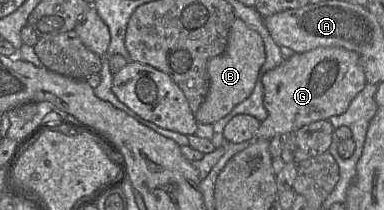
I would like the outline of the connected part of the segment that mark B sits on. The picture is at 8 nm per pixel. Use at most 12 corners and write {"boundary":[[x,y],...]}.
{"boundary":[[235,18],[194,114],[213,124],[254,90],[261,36]]}

